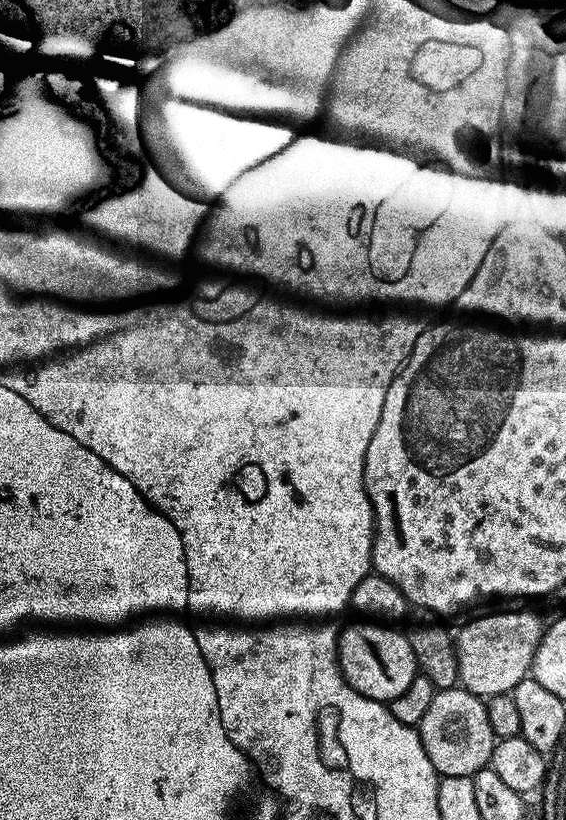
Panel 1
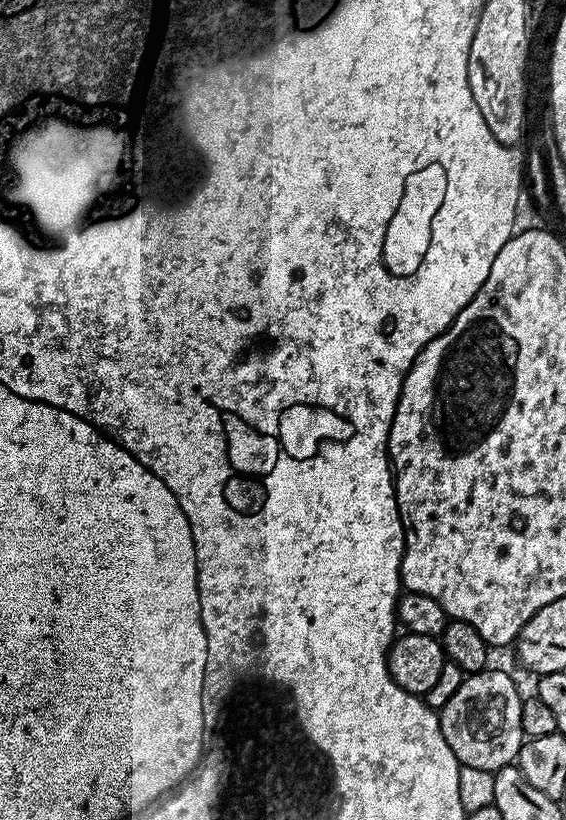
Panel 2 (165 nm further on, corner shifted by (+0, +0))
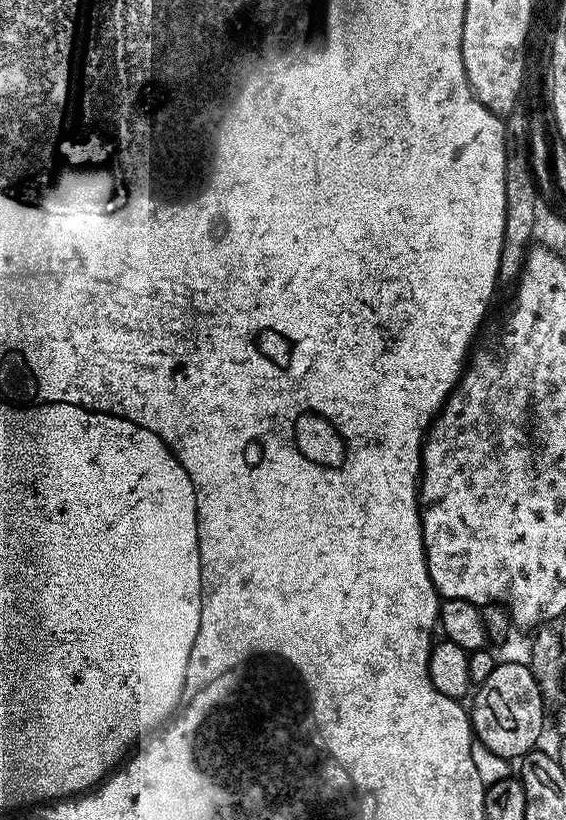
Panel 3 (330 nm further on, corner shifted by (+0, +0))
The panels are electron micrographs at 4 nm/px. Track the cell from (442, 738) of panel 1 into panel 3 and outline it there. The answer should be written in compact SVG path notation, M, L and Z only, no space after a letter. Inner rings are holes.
M508 660L505 664L504 661L497 662L490 678L479 684L471 700L470 719L475 739L484 743L494 754L512 762L523 758L539 745L536 743L544 732L546 701L536 675L527 663L519 664L516 660Z

